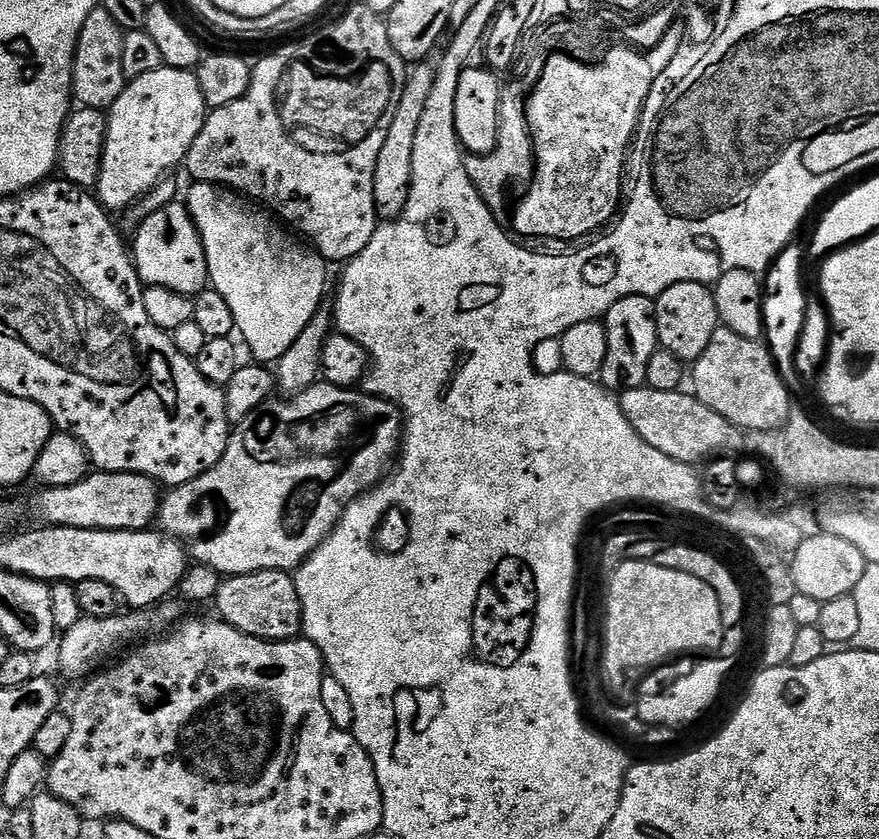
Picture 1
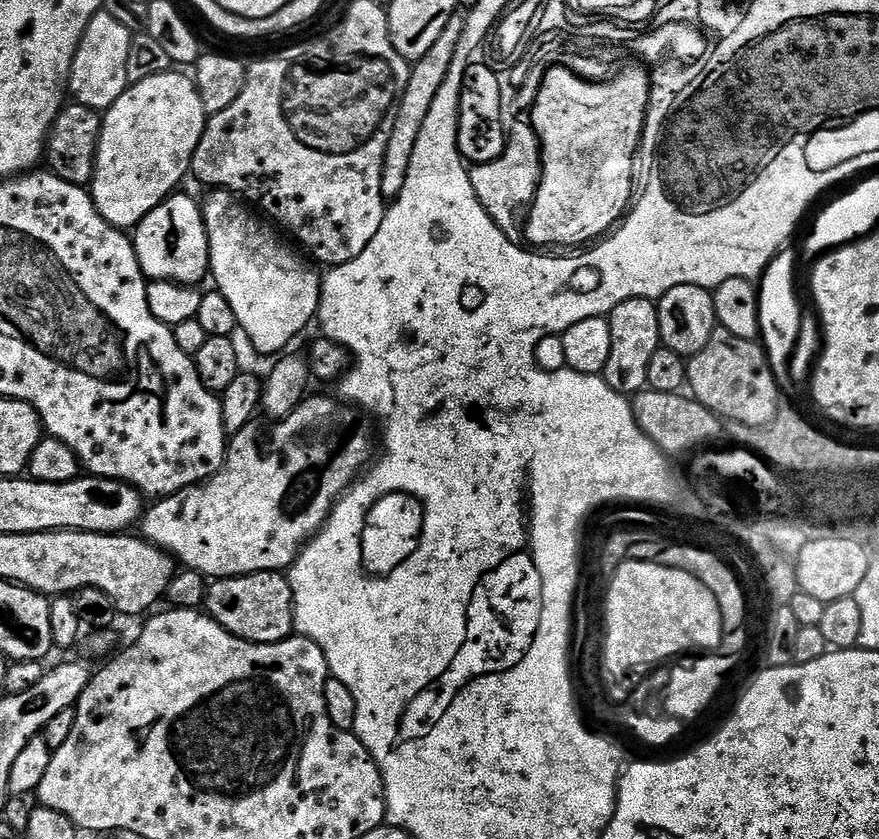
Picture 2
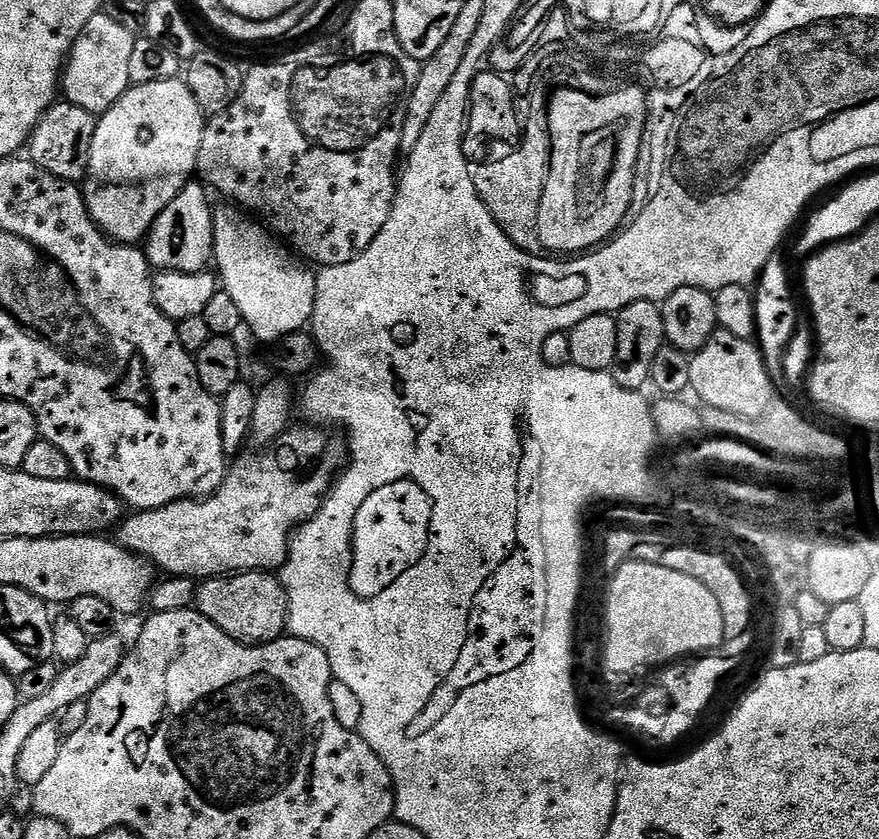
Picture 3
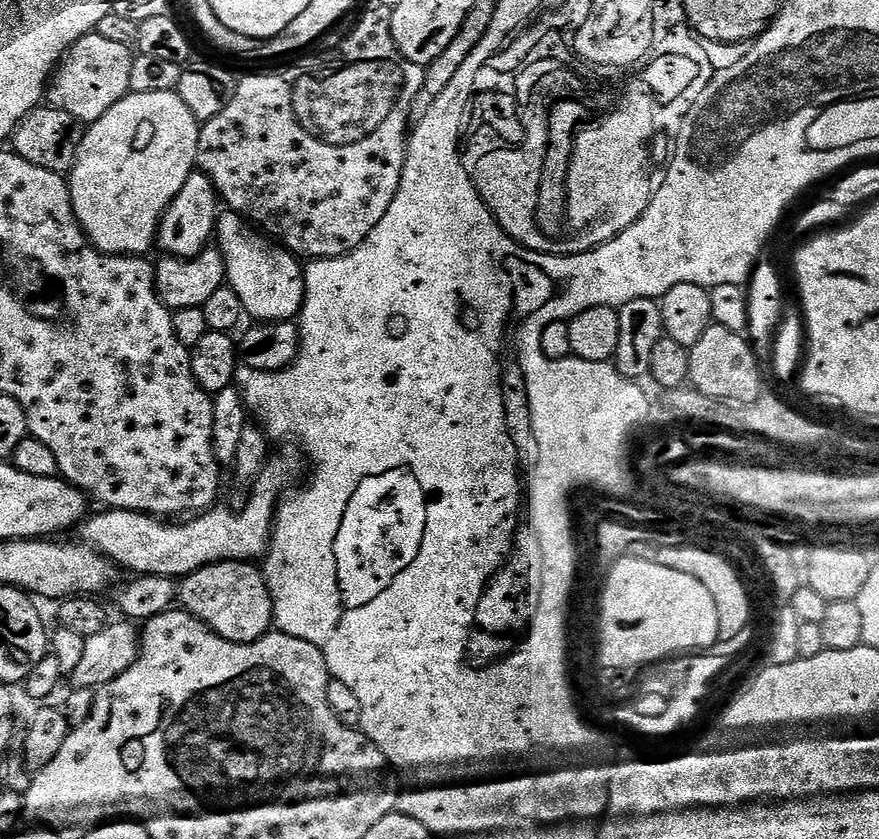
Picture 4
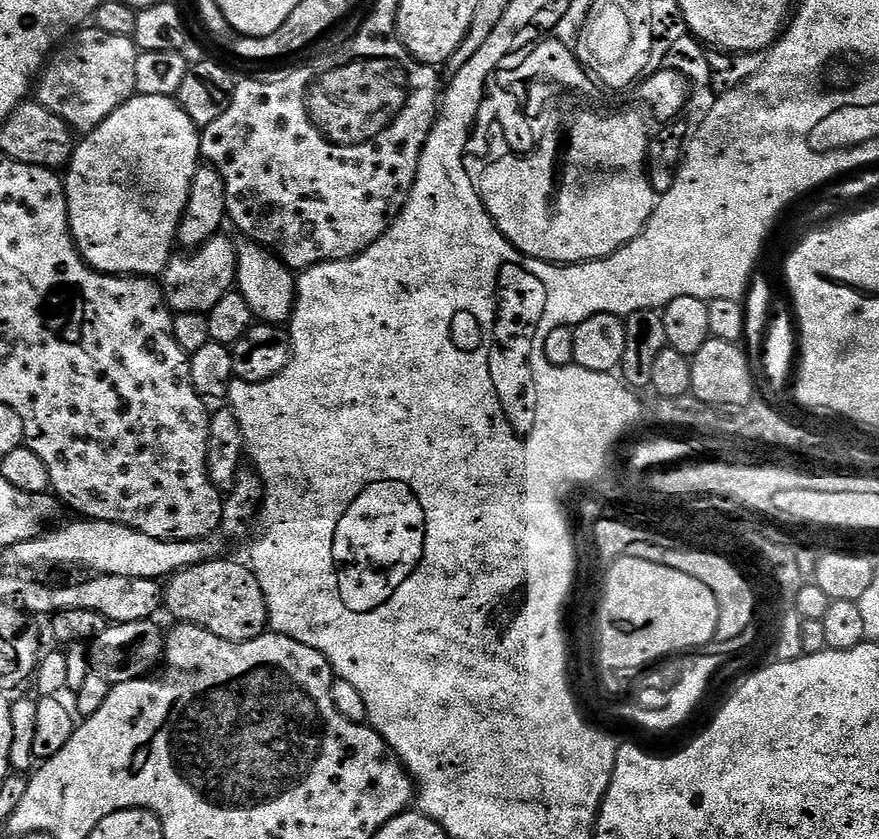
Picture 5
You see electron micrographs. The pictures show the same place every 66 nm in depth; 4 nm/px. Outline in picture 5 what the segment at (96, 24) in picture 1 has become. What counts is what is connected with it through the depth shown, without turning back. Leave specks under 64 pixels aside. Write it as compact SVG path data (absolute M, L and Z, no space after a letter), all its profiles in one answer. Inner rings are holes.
M95 26L81 27L47 61L38 80L38 103L62 117L77 133L87 134L136 92L137 55L132 37L106 34Z

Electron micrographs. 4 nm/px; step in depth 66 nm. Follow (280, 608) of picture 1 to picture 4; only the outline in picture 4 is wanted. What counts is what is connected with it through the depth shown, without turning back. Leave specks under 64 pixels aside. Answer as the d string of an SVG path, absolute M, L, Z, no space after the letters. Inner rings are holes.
M227 560L191 572L179 581L178 604L195 620L202 621L211 632L235 644L253 644L274 628L272 595L263 571L252 562Z

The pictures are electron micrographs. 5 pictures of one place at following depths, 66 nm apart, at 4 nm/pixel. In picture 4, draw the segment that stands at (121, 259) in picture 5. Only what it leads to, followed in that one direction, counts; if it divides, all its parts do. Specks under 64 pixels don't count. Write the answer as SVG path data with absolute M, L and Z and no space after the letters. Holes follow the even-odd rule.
M129 91L102 118L85 131L80 140L76 164L71 170L68 188L72 191L74 214L93 248L105 256L143 257L158 240L164 211L186 186L186 178L196 168L196 151L202 124L182 102L177 92Z

